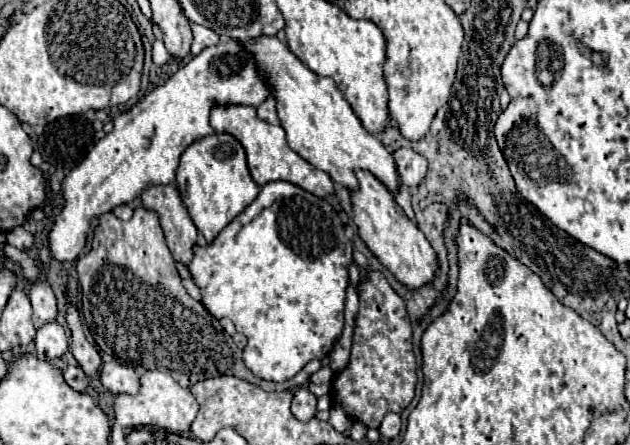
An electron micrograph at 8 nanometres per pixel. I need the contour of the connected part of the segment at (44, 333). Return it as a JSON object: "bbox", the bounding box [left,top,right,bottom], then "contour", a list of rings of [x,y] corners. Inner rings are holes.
{"bbox":[35,323,69,361],"contour":[[[45,323],[43,327],[37,329],[35,335],[35,347],[37,347],[37,357],[45,359],[45,361],[53,361],[65,355],[65,351],[69,349],[67,337],[65,337],[65,329],[57,323]]]}

